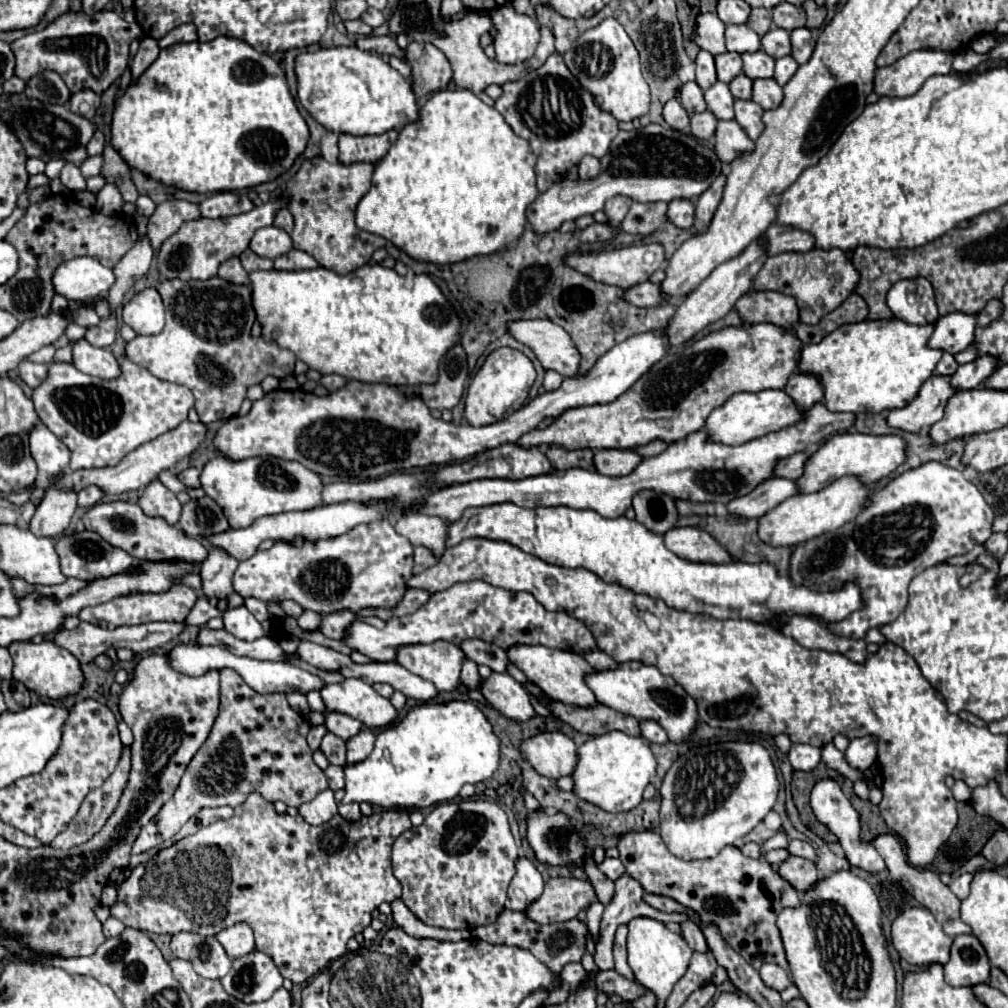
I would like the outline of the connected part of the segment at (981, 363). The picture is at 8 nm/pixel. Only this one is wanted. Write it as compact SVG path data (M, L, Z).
M989 354L977 356L973 362L961 364L951 378L955 378L955 386L959 386L959 390L971 390L981 386L993 374L997 364L999 364L997 356L989 356Z

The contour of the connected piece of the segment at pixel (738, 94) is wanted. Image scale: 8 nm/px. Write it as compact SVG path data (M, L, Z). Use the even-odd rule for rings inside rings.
M739 74L739 76L735 76L735 78L729 82L729 88L731 88L733 98L737 98L737 100L751 100L753 80L747 78L745 74Z

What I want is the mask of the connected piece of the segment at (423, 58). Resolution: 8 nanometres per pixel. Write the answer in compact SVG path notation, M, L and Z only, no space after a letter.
M411 42L407 46L407 62L413 74L413 90L419 100L429 92L447 88L451 80L451 64L433 44Z

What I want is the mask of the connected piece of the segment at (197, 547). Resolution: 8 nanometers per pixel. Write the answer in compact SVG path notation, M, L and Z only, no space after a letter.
M109 502L109 504L95 504L83 514L83 524L87 530L97 532L103 540L107 540L111 546L117 546L131 554L137 560L187 560L201 564L203 558L207 558L207 548L195 540L183 534L181 530L169 526L163 522L163 518L149 518L143 514L143 510L133 502Z

